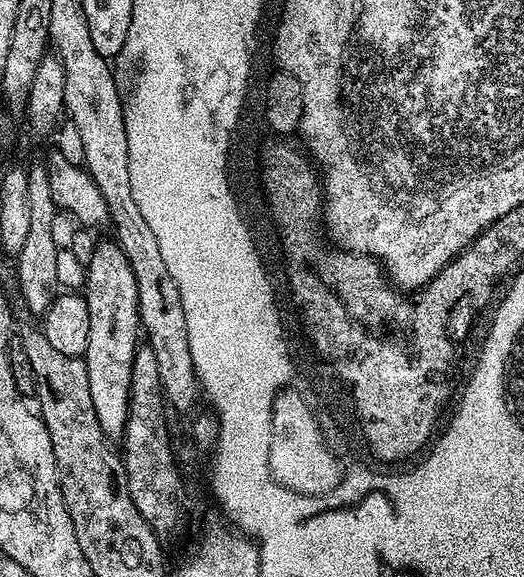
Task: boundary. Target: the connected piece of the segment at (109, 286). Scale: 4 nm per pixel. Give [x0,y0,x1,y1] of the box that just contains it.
[85,240,141,440]

